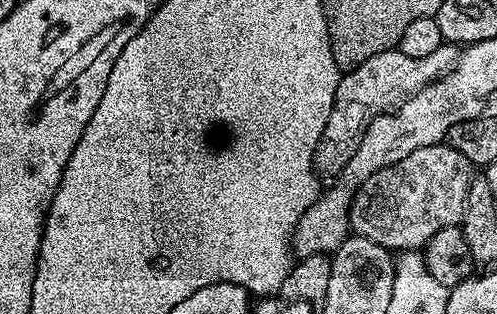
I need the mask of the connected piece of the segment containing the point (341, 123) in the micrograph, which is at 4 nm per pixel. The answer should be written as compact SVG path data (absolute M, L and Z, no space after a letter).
M444 42L425 58L409 58L409 54L401 54L398 48L391 48L387 52L373 54L373 58L365 58L365 62L356 68L344 71L339 77L329 122L325 122L321 142L317 142L316 173L328 172L331 178L338 177L349 158L357 154L357 146L361 146L361 138L365 138L367 127L378 116L398 108L404 100L420 92L426 84L432 84L434 80L447 75L455 67L460 55L460 49L451 42Z

